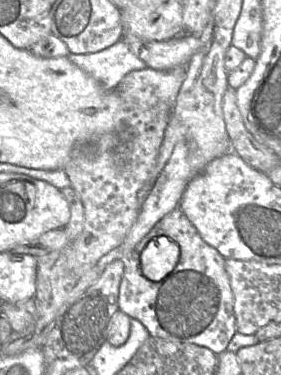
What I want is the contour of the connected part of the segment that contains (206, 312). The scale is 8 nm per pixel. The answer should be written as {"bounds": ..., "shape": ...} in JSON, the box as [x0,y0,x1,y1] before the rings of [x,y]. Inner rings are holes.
{"bounds":[119,208,236,355],"shape":[[[180,208],[167,214],[149,231],[138,245],[124,258],[124,273],[119,288],[119,310],[130,318],[140,321],[150,336],[159,337],[177,343],[192,343],[210,349],[219,355],[236,333],[234,298],[229,277],[225,270],[225,258],[213,247],[203,241],[196,228]],[[159,236],[168,237],[177,244],[180,251],[179,260],[164,279],[153,282],[142,273],[141,254],[150,241]]]}

